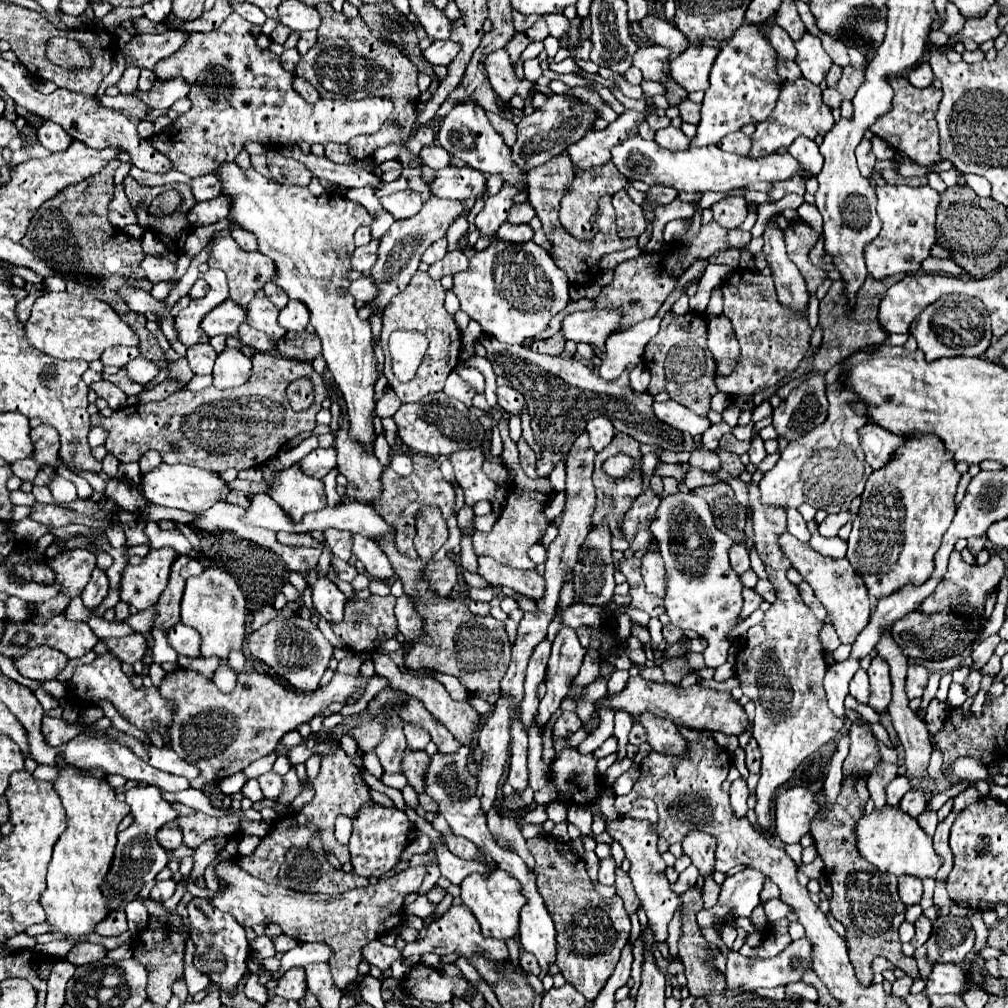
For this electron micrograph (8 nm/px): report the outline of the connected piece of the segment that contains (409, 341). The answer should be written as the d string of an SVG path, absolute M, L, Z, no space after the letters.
M397 330L389 338L389 352L393 358L393 374L407 382L415 376L417 366L423 360L423 354L427 350L427 340L419 332L411 330Z

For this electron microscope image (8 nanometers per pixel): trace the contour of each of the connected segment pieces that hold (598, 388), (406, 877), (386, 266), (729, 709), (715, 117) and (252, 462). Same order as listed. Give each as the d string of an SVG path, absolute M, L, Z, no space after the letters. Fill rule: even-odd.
M481 334L479 342L485 346L487 350L487 360L491 362L493 366L493 372L497 376L503 376L511 382L511 386L515 390L519 390L527 404L529 404L529 412L531 412L531 428L533 428L533 436L535 436L535 444L541 446L541 458L537 460L537 474L539 476L549 476L553 466L561 460L565 460L565 456L569 454L575 438L585 432L585 426L591 418L595 416L605 416L613 422L615 430L617 432L623 432L635 440L639 440L641 444L657 444L665 450L673 450L673 452L689 452L693 450L693 436L691 434L683 434L683 432L677 432L669 426L665 426L663 422L659 422L651 410L651 402L653 402L653 396L649 392L635 392L631 390L629 386L629 370L633 366L629 366L615 382L607 382L603 380L593 368L587 368L583 362L575 360L575 358L567 358L567 356L551 356L551 354L541 354L541 352L535 352L527 346L511 346L511 344L503 344L499 342L497 338L491 338L487 334Z
M227 860L215 866L215 876L225 882L225 888L215 892L211 904L221 912L231 914L241 926L253 928L255 924L267 920L279 924L283 928L283 934L291 936L297 942L329 944L335 950L335 956L331 960L333 980L343 990L357 978L357 966L363 960L361 948L403 922L403 898L405 894L419 890L425 874L427 872L423 866L407 868L367 888L355 888L345 894L325 896L289 890L279 884L265 884L259 878L253 878L251 874L241 870L235 862Z
M431 198L429 202L423 204L423 208L405 220L397 220L391 224L391 228L385 232L385 236L379 242L379 254L377 254L377 262L371 268L371 280L377 286L377 296L371 300L373 306L373 314L383 316L383 310L387 306L387 302L401 290L407 288L409 280L413 278L413 274L419 268L423 250L427 250L435 240L443 238L447 234L449 222L453 218L457 218L463 212L463 204L459 200L445 200L445 198Z
M629 678L627 686L617 694L607 694L603 700L595 702L595 710L609 708L613 712L627 712L631 716L651 712L655 716L667 718L675 722L677 726L693 728L693 730L707 730L707 732L723 732L723 734L735 734L739 736L743 730L749 728L749 720L745 710L739 706L737 700L729 692L717 692L711 688L705 688L701 684L681 688L675 684L657 684L643 678Z
M775 14L761 24L745 22L719 48L709 76L711 86L705 92L701 106L701 122L691 146L717 144L723 136L741 130L745 124L759 124L771 116L775 102L779 100L779 86L783 86L777 72L777 52L771 42L767 42L767 28L771 24L775 24Z
M255 352L251 360L253 360L253 376L239 388L215 390L215 386L209 386L201 392L191 392L185 388L159 402L125 406L121 410L115 410L111 416L103 416L101 412L95 412L91 414L91 426L101 426L107 430L107 440L103 446L107 448L107 452L113 452L113 456L119 462L139 462L139 458L147 450L157 450L163 456L163 462L167 464L193 464L217 472L223 472L227 468L235 468L235 470L243 470L251 466L257 468L265 464L269 458L273 458L277 450L283 448L291 438L295 438L301 432L311 432L315 428L315 414L321 410L321 402L327 398L327 388L323 376L315 372L311 362L287 360L265 352ZM299 376L309 376L317 388L317 398L313 406L305 412L295 412L285 398L287 384Z

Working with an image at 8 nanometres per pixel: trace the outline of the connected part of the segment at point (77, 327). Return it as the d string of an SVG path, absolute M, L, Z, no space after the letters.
M47 292L33 304L31 316L25 322L25 338L37 350L61 358L73 360L83 358L87 362L97 360L109 346L137 346L139 338L131 328L117 316L117 312L93 294L71 294L71 292Z

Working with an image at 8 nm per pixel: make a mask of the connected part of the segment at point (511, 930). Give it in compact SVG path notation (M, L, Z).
M503 870L493 872L491 876L481 876L481 874L469 874L461 882L461 900L465 906L471 908L475 918L481 924L483 936L497 938L497 940L509 940L519 934L519 912L527 904L527 898L519 890L519 882Z

